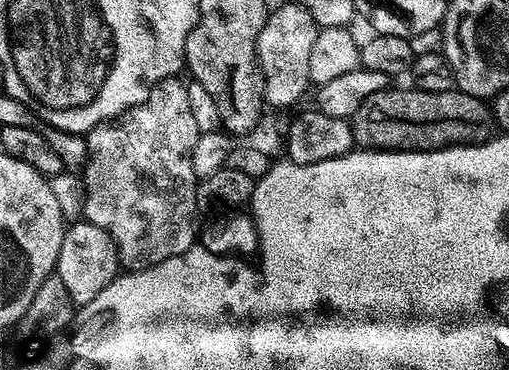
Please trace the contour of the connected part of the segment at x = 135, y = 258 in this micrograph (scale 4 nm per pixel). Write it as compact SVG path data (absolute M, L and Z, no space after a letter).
M173 77L164 79L149 93L146 101L142 101L138 105L134 105L129 111L124 111L116 116L115 119L108 120L107 123L97 123L91 131L87 132L88 141L88 164L82 172L82 182L86 190L83 192L83 218L87 222L98 225L100 229L105 231L110 238L116 243L116 252L120 258L121 268L130 271L141 271L147 267L158 265L162 261L166 261L166 257L178 257L182 253L189 251L198 239L198 226L196 227L196 218L198 212L196 210L196 185L197 178L194 173L194 165L192 164L192 154L194 153L194 145L200 136L200 130L190 110L190 97L188 96L188 88L179 78Z

